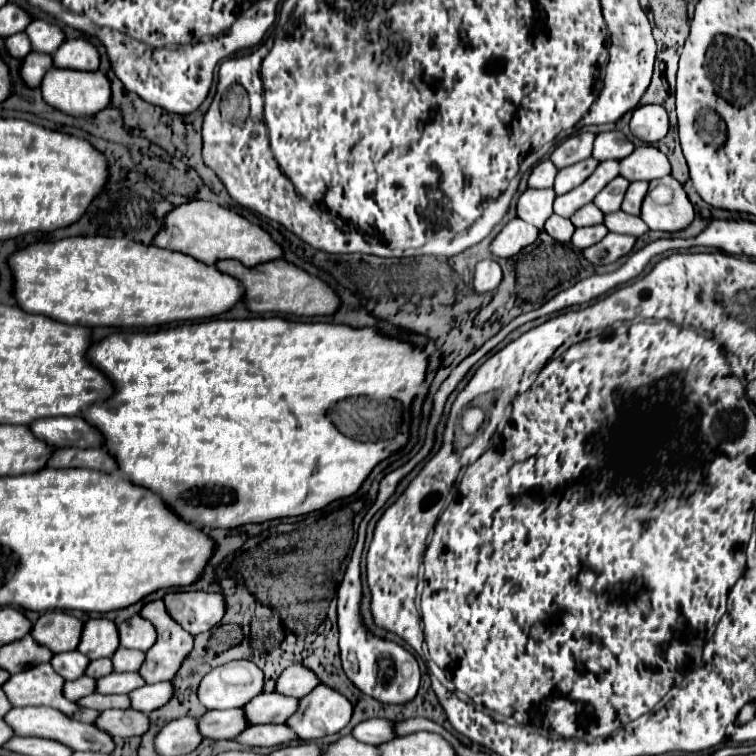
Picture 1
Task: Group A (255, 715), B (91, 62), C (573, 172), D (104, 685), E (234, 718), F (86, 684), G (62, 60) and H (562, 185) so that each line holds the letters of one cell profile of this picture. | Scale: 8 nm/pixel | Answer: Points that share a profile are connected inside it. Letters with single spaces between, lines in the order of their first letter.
A
B G
C H
D
E
F

